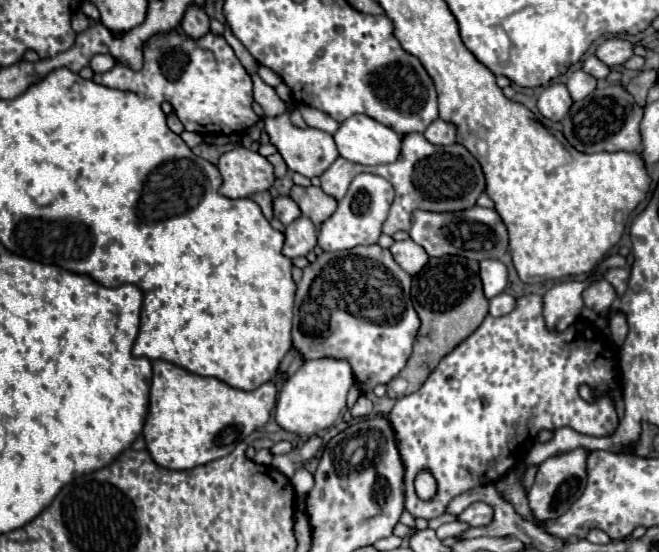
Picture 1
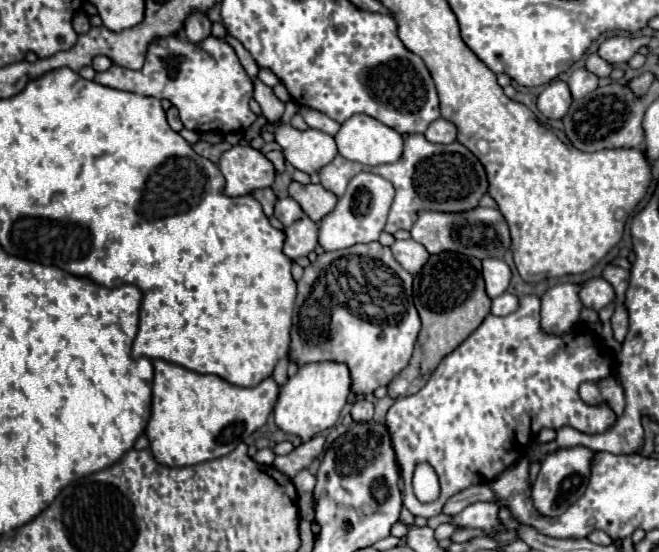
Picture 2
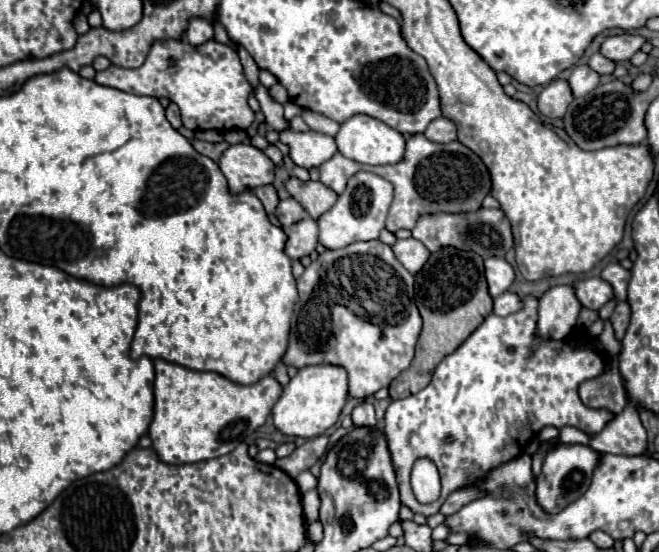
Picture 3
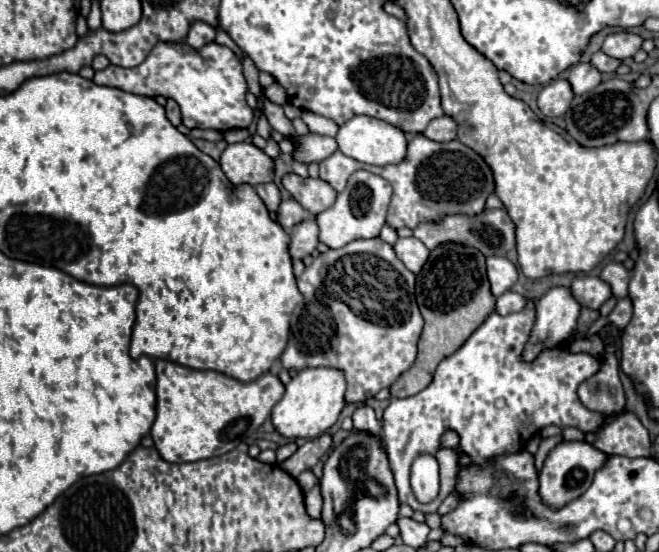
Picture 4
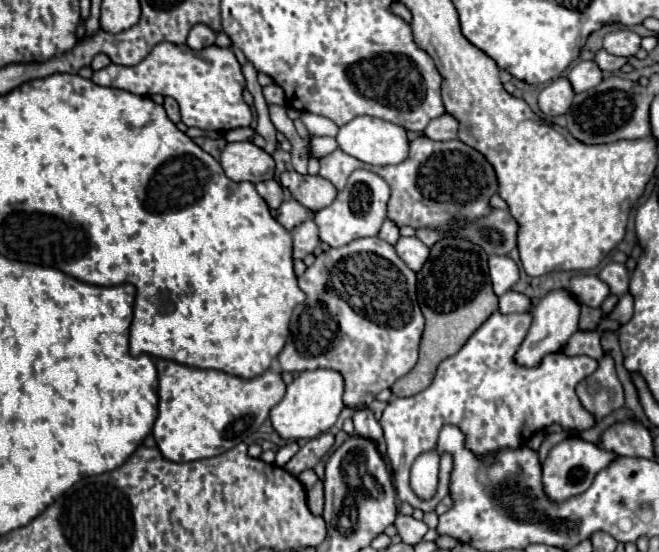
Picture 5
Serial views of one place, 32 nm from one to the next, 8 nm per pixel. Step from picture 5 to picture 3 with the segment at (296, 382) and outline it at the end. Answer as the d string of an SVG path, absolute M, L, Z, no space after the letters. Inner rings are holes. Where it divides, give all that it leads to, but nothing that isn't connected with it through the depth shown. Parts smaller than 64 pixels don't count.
M334 364L304 366L294 378L284 386L280 400L272 408L274 426L286 436L300 436L304 440L320 436L330 426L336 424L344 404L348 400L348 372Z

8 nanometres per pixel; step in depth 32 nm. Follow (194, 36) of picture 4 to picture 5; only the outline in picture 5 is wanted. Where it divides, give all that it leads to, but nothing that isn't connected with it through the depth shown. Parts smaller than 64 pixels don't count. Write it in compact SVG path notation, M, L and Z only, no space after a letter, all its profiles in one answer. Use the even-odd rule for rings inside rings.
M196 24L196 26L190 30L186 44L188 44L192 50L202 50L204 46L214 44L214 38L216 38L216 32L214 32L210 26L206 26L206 24Z

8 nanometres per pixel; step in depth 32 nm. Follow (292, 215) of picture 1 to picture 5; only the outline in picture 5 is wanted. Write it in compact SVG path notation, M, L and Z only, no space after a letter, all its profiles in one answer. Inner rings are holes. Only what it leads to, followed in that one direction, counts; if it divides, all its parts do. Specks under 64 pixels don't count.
M284 200L280 204L280 208L276 210L276 220L286 228L286 230L292 230L294 226L302 224L304 220L310 218L310 212L296 200Z

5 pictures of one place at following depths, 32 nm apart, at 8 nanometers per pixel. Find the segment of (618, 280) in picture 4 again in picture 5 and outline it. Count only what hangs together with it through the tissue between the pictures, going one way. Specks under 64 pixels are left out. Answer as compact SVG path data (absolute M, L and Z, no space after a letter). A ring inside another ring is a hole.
M608 262L602 270L600 270L600 280L604 280L610 286L610 292L616 294L618 298L624 296L628 292L628 282L630 282L630 274L626 270L624 264L618 262Z

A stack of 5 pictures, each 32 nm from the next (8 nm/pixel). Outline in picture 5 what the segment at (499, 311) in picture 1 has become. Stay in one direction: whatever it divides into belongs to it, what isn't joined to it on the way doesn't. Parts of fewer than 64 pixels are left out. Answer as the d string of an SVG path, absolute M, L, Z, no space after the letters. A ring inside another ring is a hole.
M508 290L504 296L500 296L500 302L498 302L498 310L502 314L524 312L524 310L530 310L530 308L532 308L532 300L524 294L518 294L518 292L512 292L512 290Z

